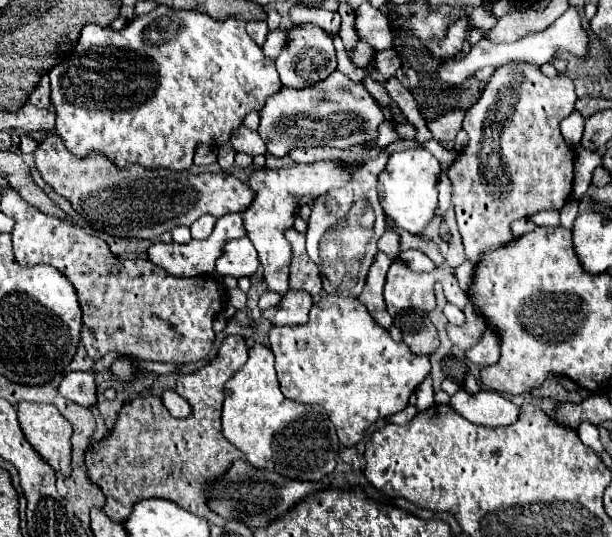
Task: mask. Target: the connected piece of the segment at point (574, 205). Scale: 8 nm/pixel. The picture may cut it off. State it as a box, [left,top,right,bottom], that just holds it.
[560,198,579,228]

